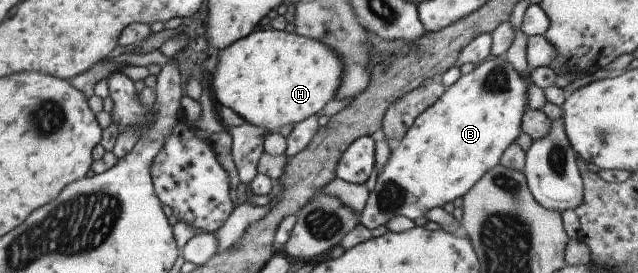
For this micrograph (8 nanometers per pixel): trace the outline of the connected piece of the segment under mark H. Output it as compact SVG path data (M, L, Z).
M258 27L218 51L211 69L211 91L218 104L228 107L245 123L259 127L267 134L277 133L282 126L294 126L304 118L320 115L320 110L334 97L341 78L341 63L332 50L316 40L269 27Z

